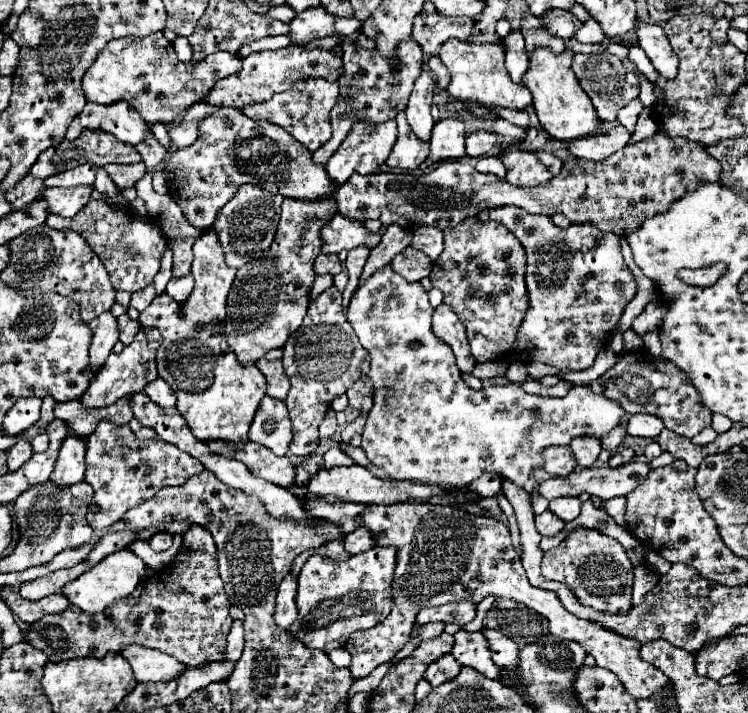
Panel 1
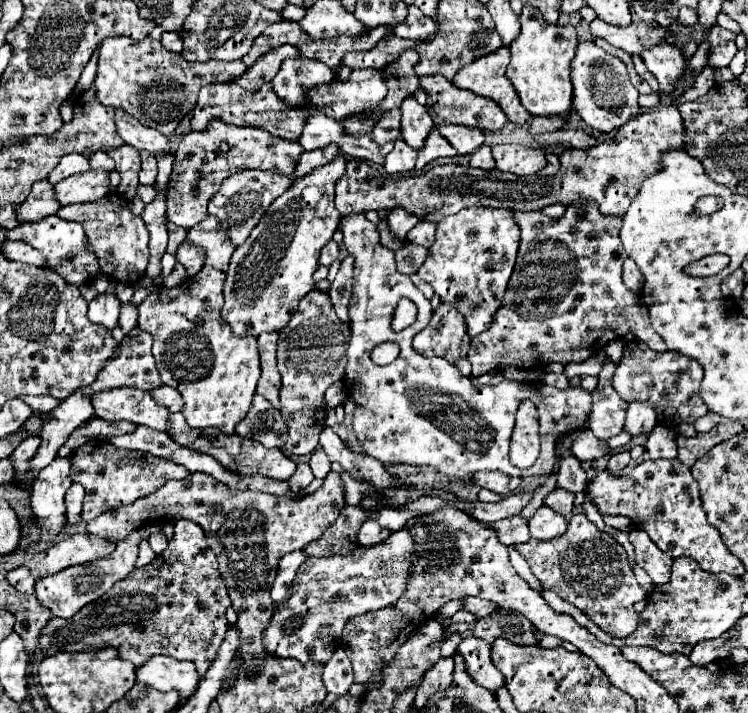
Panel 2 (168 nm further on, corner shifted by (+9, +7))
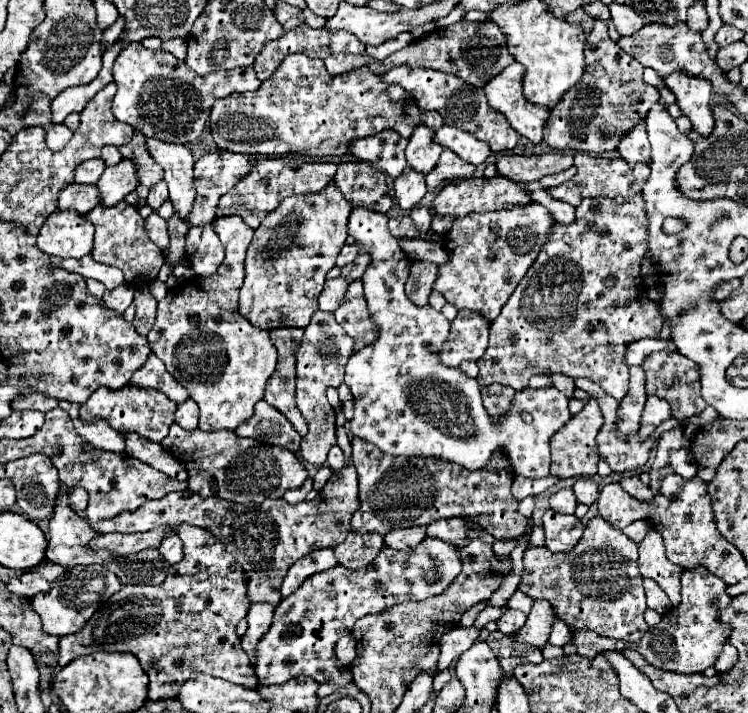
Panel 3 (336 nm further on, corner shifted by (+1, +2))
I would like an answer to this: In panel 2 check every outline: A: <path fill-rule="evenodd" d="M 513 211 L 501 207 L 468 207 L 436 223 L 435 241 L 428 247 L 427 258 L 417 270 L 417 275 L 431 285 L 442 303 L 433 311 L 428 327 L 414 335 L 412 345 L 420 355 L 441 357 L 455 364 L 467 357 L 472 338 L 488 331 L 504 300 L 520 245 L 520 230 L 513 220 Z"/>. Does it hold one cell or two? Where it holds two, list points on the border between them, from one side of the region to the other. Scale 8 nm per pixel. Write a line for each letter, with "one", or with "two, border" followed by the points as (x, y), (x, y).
A: two, border (442, 302), (451, 304), (462, 316), (466, 332), (471, 338)

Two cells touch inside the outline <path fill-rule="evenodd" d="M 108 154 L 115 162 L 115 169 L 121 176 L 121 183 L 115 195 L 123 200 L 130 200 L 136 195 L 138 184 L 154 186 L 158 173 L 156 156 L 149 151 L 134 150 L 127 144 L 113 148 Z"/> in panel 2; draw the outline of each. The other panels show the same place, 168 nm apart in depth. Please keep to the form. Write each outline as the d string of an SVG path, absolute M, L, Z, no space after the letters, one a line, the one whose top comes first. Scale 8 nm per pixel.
M124 144L121 147L113 148L108 154L113 158L115 169L121 176L121 183L119 183L115 195L119 195L123 200L130 200L136 195L139 184L140 151Z
M141 151L141 170L138 173L139 184L143 186L154 186L156 184L156 176L158 173L158 164L156 156L149 153L149 151Z

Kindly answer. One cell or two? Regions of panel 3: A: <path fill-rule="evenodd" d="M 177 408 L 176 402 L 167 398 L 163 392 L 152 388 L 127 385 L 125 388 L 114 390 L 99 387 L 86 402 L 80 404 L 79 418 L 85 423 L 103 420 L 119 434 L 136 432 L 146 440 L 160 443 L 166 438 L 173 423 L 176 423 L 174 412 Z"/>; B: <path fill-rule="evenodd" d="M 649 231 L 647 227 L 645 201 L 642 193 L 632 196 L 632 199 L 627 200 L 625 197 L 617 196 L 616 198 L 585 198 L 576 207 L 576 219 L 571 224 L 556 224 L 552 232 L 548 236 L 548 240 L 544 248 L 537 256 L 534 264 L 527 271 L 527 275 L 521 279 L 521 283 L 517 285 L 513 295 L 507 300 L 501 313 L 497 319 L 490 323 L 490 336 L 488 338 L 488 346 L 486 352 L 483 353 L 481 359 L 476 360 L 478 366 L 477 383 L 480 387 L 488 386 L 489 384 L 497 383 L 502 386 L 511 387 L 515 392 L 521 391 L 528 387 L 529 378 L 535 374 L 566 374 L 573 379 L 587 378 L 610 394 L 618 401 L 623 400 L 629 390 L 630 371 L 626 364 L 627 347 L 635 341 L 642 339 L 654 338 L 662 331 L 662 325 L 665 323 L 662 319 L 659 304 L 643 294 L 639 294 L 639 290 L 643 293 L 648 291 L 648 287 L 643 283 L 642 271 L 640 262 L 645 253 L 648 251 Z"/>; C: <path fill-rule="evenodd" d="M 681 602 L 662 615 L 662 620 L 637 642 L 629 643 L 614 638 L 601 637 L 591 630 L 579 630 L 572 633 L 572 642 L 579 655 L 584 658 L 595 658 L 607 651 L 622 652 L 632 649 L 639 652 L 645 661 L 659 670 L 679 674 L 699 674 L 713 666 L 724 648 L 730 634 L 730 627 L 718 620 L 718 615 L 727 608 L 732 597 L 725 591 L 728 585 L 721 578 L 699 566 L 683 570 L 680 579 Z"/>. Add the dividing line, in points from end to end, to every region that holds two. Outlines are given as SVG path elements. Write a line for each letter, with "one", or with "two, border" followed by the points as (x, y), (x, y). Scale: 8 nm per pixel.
A: one
B: one
C: one

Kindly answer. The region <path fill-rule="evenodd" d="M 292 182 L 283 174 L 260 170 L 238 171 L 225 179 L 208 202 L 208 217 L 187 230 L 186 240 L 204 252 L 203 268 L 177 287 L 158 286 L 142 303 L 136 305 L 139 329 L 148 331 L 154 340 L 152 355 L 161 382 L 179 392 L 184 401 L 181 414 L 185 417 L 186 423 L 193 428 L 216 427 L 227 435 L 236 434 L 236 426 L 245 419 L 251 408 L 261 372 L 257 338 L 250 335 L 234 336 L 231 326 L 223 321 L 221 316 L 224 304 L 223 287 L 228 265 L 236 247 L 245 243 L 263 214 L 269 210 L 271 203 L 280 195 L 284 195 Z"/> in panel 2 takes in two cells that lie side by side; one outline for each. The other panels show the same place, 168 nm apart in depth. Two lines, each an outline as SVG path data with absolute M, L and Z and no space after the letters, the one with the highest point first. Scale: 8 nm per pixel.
M260 170L238 171L225 179L220 189L208 202L208 215L215 217L229 241L235 247L240 247L251 235L253 228L260 222L263 214L277 197L288 191L292 180L283 175Z
M208 215L197 226L187 230L186 240L204 252L203 268L185 279L177 287L158 286L142 303L137 306L138 326L153 337L152 355L156 363L162 384L173 387L181 395L184 404L181 414L191 427L205 429L216 427L227 435L236 434L236 426L245 419L256 395L256 386L260 377L260 360L257 338L250 335L234 336L231 326L221 316L224 304L223 287L231 256L236 247L229 241L219 221Z

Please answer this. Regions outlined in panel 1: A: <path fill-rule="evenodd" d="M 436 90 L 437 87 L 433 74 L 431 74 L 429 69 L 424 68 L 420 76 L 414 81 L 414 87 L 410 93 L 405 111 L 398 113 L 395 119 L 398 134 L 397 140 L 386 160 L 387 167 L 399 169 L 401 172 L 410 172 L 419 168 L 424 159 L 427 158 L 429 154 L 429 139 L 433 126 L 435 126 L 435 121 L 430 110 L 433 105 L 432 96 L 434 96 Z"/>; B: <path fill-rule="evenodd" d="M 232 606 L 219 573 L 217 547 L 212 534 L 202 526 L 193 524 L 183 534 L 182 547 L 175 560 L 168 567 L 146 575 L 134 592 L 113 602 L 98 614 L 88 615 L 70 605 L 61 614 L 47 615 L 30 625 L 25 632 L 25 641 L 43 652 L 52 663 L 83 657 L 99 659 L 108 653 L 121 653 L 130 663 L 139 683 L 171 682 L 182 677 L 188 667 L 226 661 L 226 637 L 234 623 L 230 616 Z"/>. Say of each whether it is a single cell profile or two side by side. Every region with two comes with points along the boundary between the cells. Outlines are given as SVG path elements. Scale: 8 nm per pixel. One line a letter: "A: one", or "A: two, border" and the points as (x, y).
A: two, border (405, 111), (405, 118), (411, 131), (418, 138), (428, 142)
B: two, border (121, 653), (128, 645), (136, 644), (167, 653), (188, 666)

